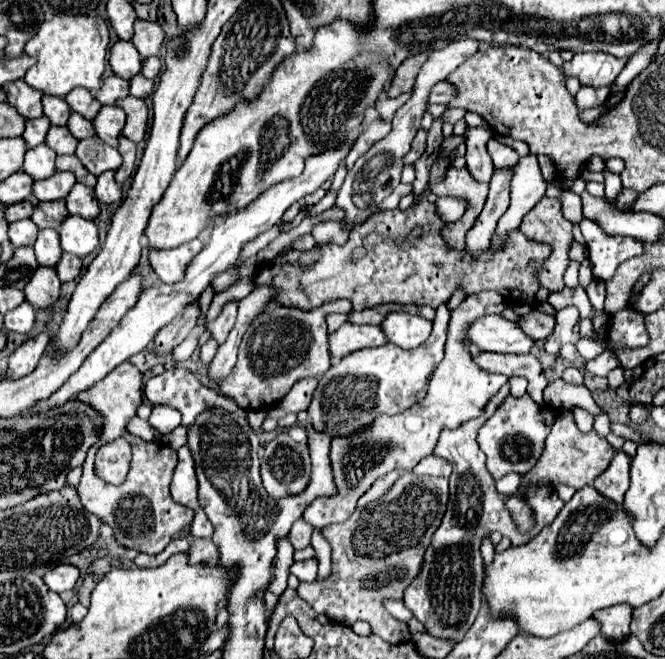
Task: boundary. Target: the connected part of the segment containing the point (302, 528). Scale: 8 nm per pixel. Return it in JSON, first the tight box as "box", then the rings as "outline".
{"box":[289,520,313,550],"outline":[[[297,520],[297,522],[295,522],[295,526],[291,528],[289,542],[293,544],[293,548],[295,548],[295,550],[303,550],[303,548],[307,548],[307,546],[311,544],[311,532],[313,532],[313,528],[309,528],[309,526],[307,526],[307,522]]]}

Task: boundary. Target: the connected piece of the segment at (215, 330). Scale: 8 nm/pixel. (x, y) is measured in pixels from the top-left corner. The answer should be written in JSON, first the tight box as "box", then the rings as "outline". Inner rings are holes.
{"box":[207,302,237,344],"outline":[[[229,302],[229,304],[223,306],[221,314],[211,324],[207,324],[207,330],[211,332],[211,338],[217,344],[223,344],[227,340],[227,334],[231,332],[231,328],[235,324],[235,316],[237,316],[237,304]]]}

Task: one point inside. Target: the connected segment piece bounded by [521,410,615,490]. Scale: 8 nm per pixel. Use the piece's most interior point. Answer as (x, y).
(571, 457)

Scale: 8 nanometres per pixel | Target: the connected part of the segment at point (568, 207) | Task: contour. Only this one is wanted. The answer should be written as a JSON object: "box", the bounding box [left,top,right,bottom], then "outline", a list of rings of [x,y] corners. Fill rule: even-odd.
{"box":[545,182,583,224],"outline":[[[548,182],[545,195],[547,197],[559,198],[562,203],[563,215],[572,223],[579,224],[583,218],[582,201],[579,195],[565,191]]]}

